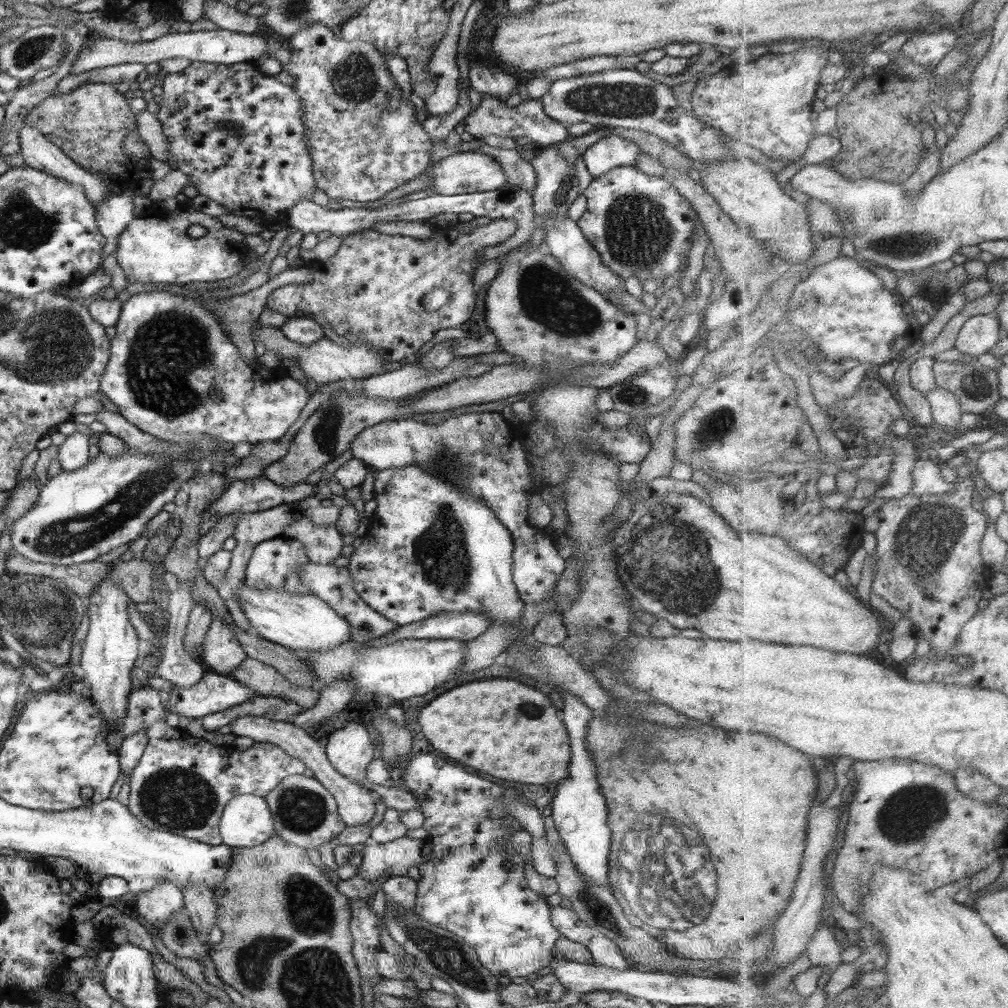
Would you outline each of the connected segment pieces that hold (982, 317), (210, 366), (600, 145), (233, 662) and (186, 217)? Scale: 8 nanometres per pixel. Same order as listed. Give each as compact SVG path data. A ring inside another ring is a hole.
M979 314L970 318L962 328L957 349L963 354L984 356L1001 342L1004 335L998 314Z
M153 291L153 292L141 292L134 294L126 301L122 303L122 310L119 314L118 322L115 324L116 334L112 340L109 341L110 348L110 360L104 369L104 375L100 379L100 390L108 396L108 398L116 404L120 414L124 418L137 426L142 432L151 434L158 439L164 441L170 441L184 445L192 441L198 441L206 435L214 437L214 439L220 439L224 443L230 443L231 445L238 444L238 442L249 442L250 444L256 444L256 442L264 442L264 440L275 441L282 438L282 435L286 434L286 431L296 423L302 408L306 406L310 398L310 394L306 390L306 385L300 381L293 379L290 376L283 378L271 378L270 370L268 366L264 366L258 356L252 356L252 358L246 358L242 356L238 351L238 348L230 341L230 336L224 332L222 328L222 320L220 316L212 310L212 306L199 294L188 293L190 298L186 299L183 295L172 294L168 291Z
M620 136L602 138L582 155L587 170L594 179L619 166L634 166L641 149L630 140Z
M213 619L201 644L200 657L205 667L218 674L234 672L247 657L234 632L221 619Z
M152 202L142 214L135 216L116 240L118 249L114 255L130 283L212 283L242 272L247 256L247 247L244 245L244 236L247 234L227 228L218 218L191 208L190 203L179 204L174 212L169 213L155 206L155 203ZM192 224L207 228L206 235L199 238L188 235L188 228Z

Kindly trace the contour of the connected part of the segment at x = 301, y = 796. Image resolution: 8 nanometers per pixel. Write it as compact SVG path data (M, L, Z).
M292 774L283 778L265 799L272 812L276 835L290 845L318 850L320 844L331 842L347 827L338 814L336 799L314 777Z

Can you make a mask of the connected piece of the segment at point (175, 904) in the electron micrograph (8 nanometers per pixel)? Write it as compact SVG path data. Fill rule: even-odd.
M168 879L158 881L136 899L140 920L149 930L157 932L170 915L183 909L183 889Z

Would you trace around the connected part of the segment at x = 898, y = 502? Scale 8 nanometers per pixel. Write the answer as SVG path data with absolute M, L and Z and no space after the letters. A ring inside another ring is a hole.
M972 477L961 479L952 493L918 496L910 493L902 498L888 499L876 510L882 526L876 537L879 545L876 551L878 572L873 591L888 599L905 617L912 620L913 629L920 637L928 640L932 651L944 659L958 643L964 627L970 624L980 611L984 590L990 588L994 572L984 561L982 544L988 532L988 517L974 506L976 484Z

